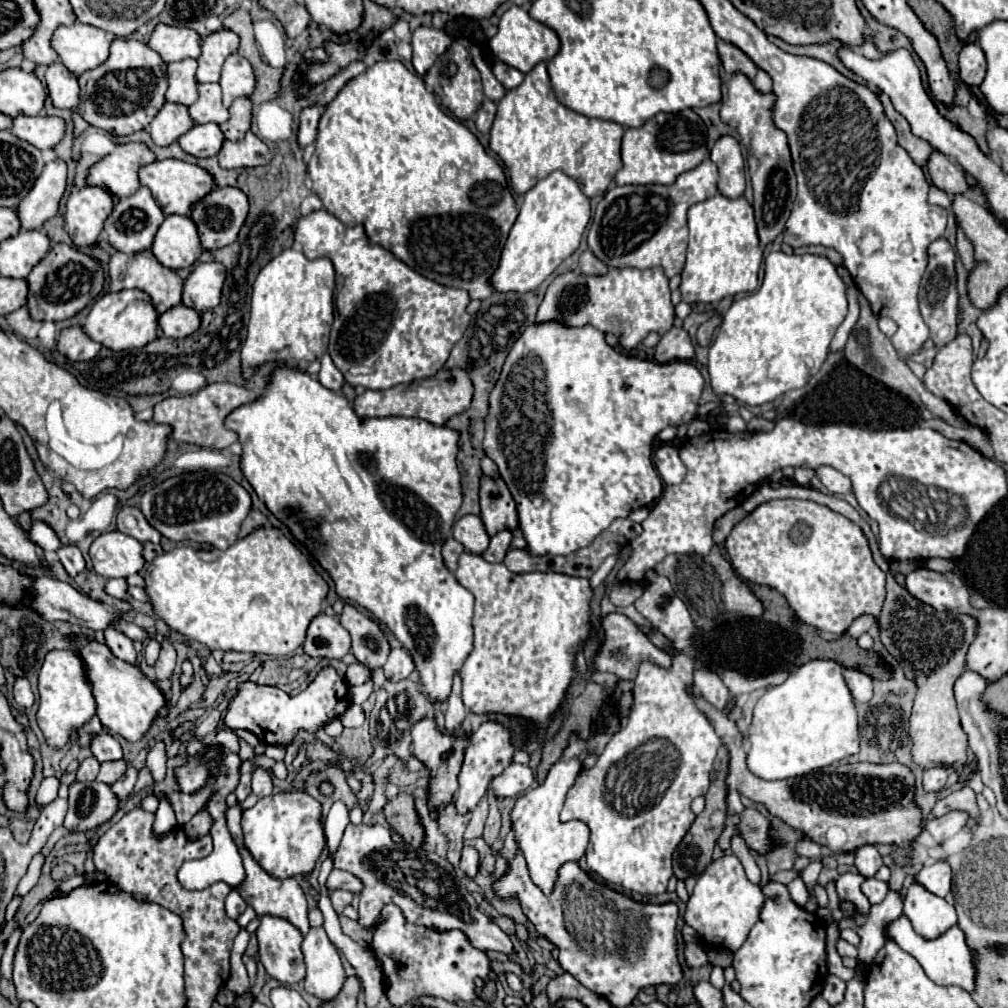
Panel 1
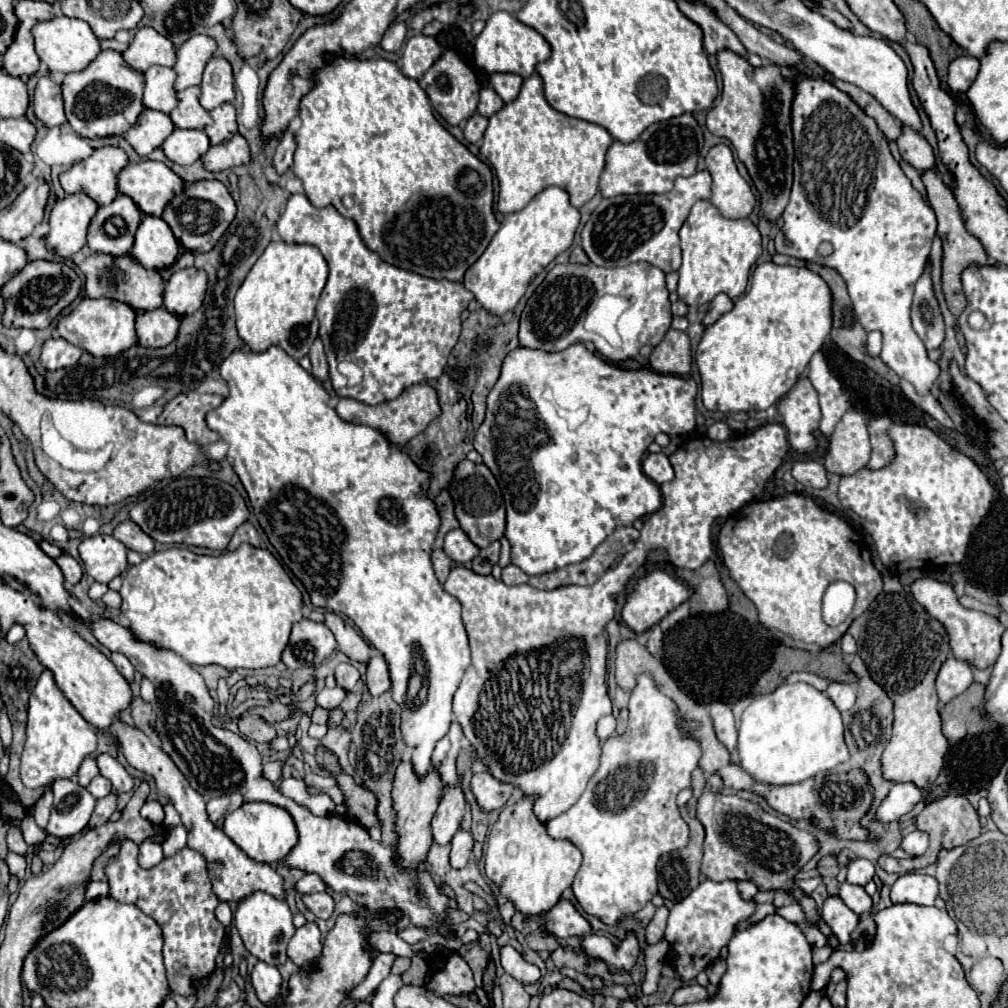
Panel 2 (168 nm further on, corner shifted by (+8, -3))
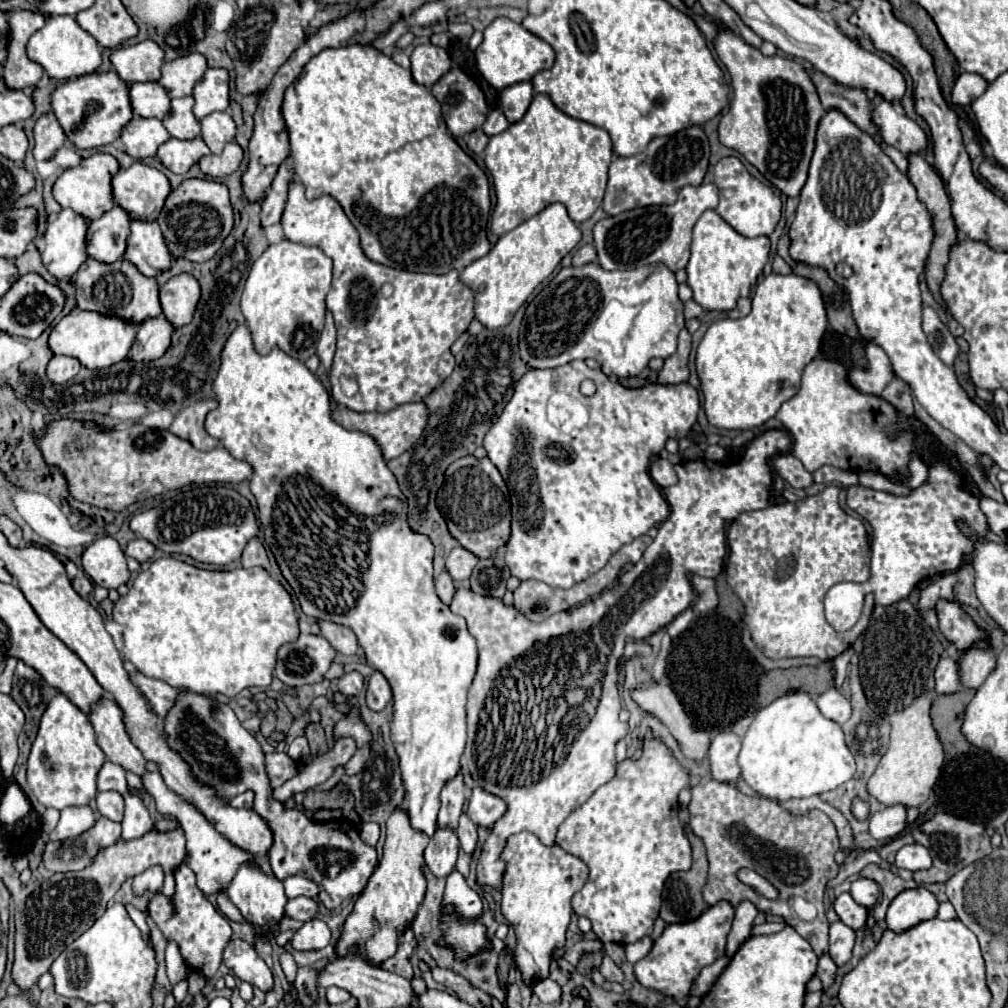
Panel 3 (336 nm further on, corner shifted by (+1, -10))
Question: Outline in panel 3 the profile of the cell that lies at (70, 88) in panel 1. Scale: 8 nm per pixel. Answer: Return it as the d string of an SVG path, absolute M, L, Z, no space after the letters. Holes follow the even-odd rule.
M53 111L41 115L35 123L35 149L33 155L37 161L51 159L55 151L65 143L65 131Z

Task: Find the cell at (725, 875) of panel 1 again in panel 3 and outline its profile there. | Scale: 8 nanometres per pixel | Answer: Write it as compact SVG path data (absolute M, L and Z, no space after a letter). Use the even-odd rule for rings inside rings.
M719 901L715 905L709 905L697 919L689 923L669 923L649 951L649 957L641 959L635 965L635 975L639 983L667 997L673 997L675 1001L685 1001L691 995L693 981L697 979L701 969L725 955L727 935L731 931L733 917L735 907L729 901Z

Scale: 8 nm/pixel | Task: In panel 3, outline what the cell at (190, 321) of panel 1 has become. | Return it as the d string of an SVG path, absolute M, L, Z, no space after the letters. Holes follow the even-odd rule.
M159 315L155 319L145 319L145 323L139 325L135 343L129 351L129 357L133 361L153 361L167 353L171 347L171 335L173 325L165 319L165 315Z

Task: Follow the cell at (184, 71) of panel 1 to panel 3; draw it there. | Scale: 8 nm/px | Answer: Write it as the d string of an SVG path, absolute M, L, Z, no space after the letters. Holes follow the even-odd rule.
M133 83L129 89L129 97L133 103L133 111L139 117L155 117L163 119L169 113L169 95L167 91L157 83Z

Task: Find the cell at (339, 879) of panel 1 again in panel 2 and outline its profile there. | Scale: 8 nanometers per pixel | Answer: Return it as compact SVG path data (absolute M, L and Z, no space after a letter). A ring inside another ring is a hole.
M304 874L296 884L294 884L296 892L302 894L312 894L312 892L326 892L326 884L316 876L316 874Z

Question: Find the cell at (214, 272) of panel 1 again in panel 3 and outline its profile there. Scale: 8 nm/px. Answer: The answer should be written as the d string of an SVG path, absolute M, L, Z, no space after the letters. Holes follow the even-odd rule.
M181 273L171 277L159 291L163 313L173 327L183 327L193 319L199 297L201 297L201 287L191 273Z

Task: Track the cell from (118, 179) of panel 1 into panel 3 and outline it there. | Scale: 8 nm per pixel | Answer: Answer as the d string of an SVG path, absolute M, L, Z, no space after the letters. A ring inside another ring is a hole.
M95 153L87 159L81 161L79 167L67 169L53 185L53 197L61 207L69 207L77 211L79 215L85 215L89 221L99 219L103 213L115 207L113 199L113 189L111 189L111 179L119 171L119 161L113 155L107 153Z

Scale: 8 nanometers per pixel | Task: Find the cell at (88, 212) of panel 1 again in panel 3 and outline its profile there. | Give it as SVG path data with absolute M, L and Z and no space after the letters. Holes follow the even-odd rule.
M61 209L57 219L47 225L43 265L57 279L69 279L87 259L89 219L73 209Z

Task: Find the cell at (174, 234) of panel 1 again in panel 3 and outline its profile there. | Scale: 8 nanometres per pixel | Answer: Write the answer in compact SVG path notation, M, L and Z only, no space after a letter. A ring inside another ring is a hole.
M133 221L125 259L131 261L145 277L157 277L173 265L165 237L157 221Z

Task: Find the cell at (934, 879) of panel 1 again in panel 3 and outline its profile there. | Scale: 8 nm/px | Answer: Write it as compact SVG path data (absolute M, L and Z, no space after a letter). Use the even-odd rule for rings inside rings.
M925 887L905 889L899 893L887 911L887 927L893 931L905 931L925 919L933 919L937 915L939 903L935 895Z

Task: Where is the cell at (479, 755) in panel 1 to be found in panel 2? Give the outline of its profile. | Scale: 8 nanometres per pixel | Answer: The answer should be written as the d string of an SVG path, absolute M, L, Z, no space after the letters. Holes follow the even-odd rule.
M460 786L444 792L440 806L438 806L438 810L432 818L432 824L430 824L432 826L432 840L438 846L450 844L454 832L460 828L460 822L464 816L464 806L466 806L466 800L464 800Z

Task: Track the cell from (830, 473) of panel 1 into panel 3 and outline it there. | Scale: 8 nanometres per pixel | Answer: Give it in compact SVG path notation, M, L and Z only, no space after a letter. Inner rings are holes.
M783 453L783 455L777 455L773 459L773 467L775 471L795 489L805 489L805 487L811 487L813 485L813 475L803 467L803 463L791 455L791 453Z

